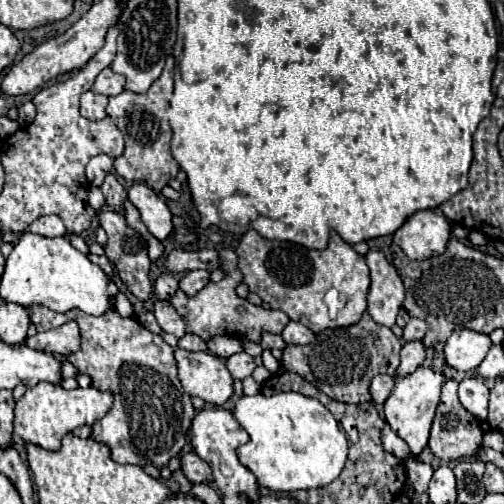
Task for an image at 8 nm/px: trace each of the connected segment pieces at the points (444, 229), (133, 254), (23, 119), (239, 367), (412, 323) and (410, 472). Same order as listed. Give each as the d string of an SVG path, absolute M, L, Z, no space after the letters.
M416 211L394 233L394 243L412 261L422 261L428 257L442 255L446 251L448 237L450 237L450 223L442 213Z
M102 211L100 213L100 225L104 227L104 231L108 235L108 243L104 247L104 255L114 265L116 277L126 285L126 289L138 301L148 301L152 297L152 283L150 283L150 277L148 277L152 261L148 259L148 245L146 245L144 237L140 233L136 233L134 229L130 229L126 225L126 221L124 221L124 215L116 213L116 211Z
M32 101L24 103L24 105L20 107L20 117L18 117L18 123L20 123L22 127L26 127L26 125L30 125L30 123L34 121L34 117L36 117L36 107L34 107L34 103L32 103Z
M242 351L242 353L236 353L230 359L226 359L226 367L228 367L228 371L232 373L234 379L242 381L244 377L252 375L252 371L256 369L256 363L254 363L254 359L248 353Z
M410 319L404 327L404 341L422 341L428 331L428 325L422 319Z
M415 458L405 461L406 483L416 491L424 493L434 473L430 465L424 464Z

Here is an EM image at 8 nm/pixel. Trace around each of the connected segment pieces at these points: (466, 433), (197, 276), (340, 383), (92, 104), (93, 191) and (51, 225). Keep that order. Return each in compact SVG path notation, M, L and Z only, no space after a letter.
M452 379L446 381L446 385L442 387L442 401L436 409L436 417L434 417L434 425L432 425L432 433L430 433L428 445L430 445L432 453L442 461L474 457L478 453L478 449L482 447L482 437L484 437L482 421L478 423L478 419L462 407L456 391L458 391L458 383Z
M190 271L180 279L180 289L186 293L186 297L194 297L208 283L208 277L208 271Z
M364 313L362 321L348 329L326 329L324 333L316 335L316 341L312 341L310 345L288 345L284 349L282 363L286 371L298 373L336 401L364 403L372 401L368 393L370 381L380 373L392 375L396 371L400 363L400 349L400 339L388 327L374 323L372 317Z
M86 91L80 97L80 113L82 113L82 117L86 117L90 121L100 121L106 117L106 111L104 111L106 103L108 103L106 95L96 95L92 91Z
M90 187L90 191L88 191L88 203L96 211L99 211L105 204L105 197L99 187Z
M58 215L38 217L28 229L32 233L42 235L42 237L60 237L60 235L66 235L66 227L64 227L64 223L62 223L62 219Z

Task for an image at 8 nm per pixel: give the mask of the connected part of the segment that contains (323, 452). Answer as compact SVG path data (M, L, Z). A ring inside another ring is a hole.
M278 393L264 397L240 397L234 409L238 423L248 431L250 441L236 449L240 463L254 473L260 487L270 491L318 489L330 485L344 469L348 439L332 413L312 397L300 393Z

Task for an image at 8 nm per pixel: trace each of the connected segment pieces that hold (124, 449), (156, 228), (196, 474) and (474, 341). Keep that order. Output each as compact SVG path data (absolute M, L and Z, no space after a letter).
M28 307L30 319L38 331L54 329L66 321L78 321L82 333L82 345L76 353L68 355L68 361L92 377L92 385L108 387L114 393L114 405L106 417L92 425L92 439L110 449L110 457L116 463L130 465L154 465L164 469L172 457L176 457L184 443L188 427L194 419L194 407L190 395L184 393L178 373L174 349L164 343L160 335L144 329L136 319L122 319L114 309L102 317L86 315L78 309L68 313L54 313L48 307Z
M134 183L128 189L128 199L140 211L144 225L156 239L164 241L172 233L172 213L164 199L156 195L154 189L142 183Z
M184 453L180 461L182 461L182 471L190 483L210 483L212 481L210 465L204 459L200 459L196 453Z
M456 329L444 347L446 363L458 371L476 369L486 353L490 351L492 341L484 333L476 333L472 329Z

